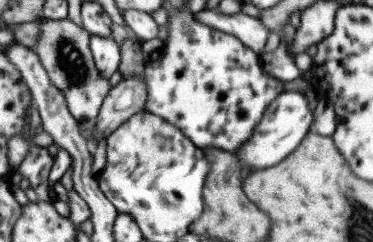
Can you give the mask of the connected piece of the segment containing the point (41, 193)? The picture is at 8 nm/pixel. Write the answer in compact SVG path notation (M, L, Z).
M32 148L27 160L17 170L23 178L27 178L40 201L55 204L56 196L53 192L52 175L56 157L51 155L47 148Z

